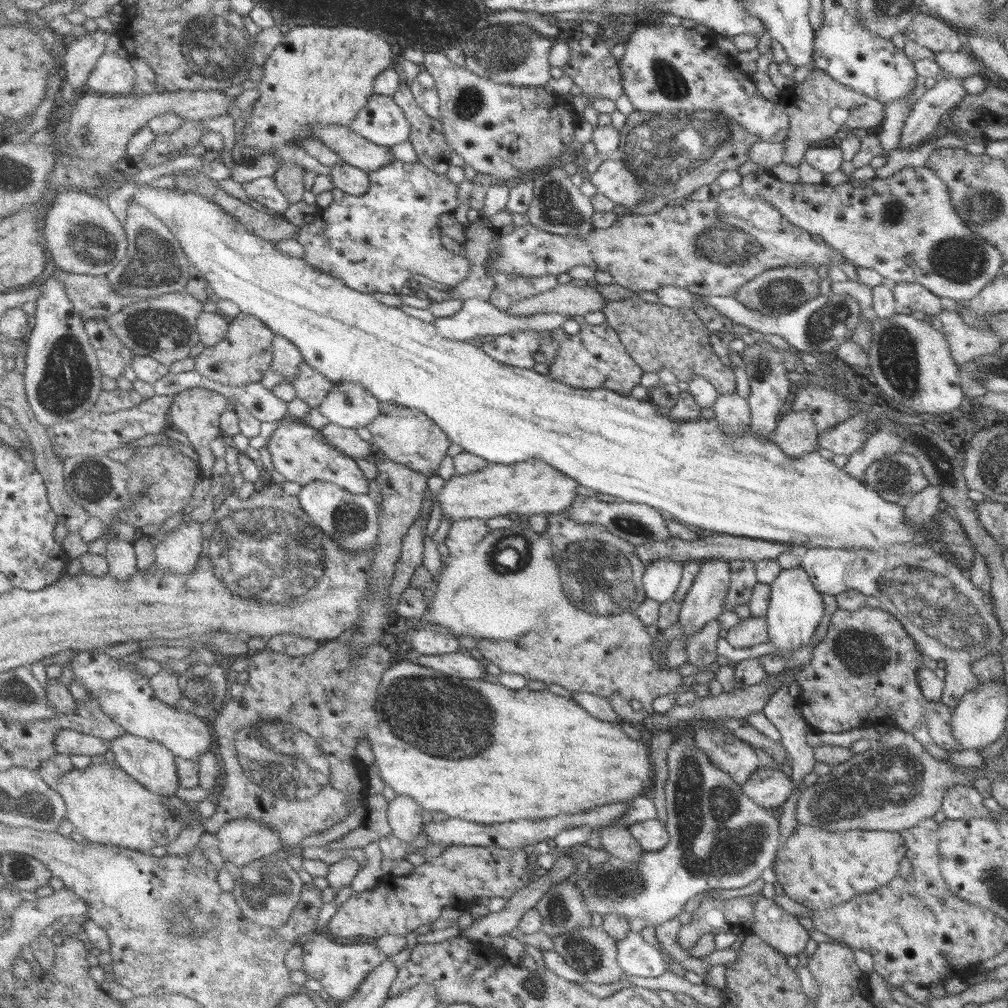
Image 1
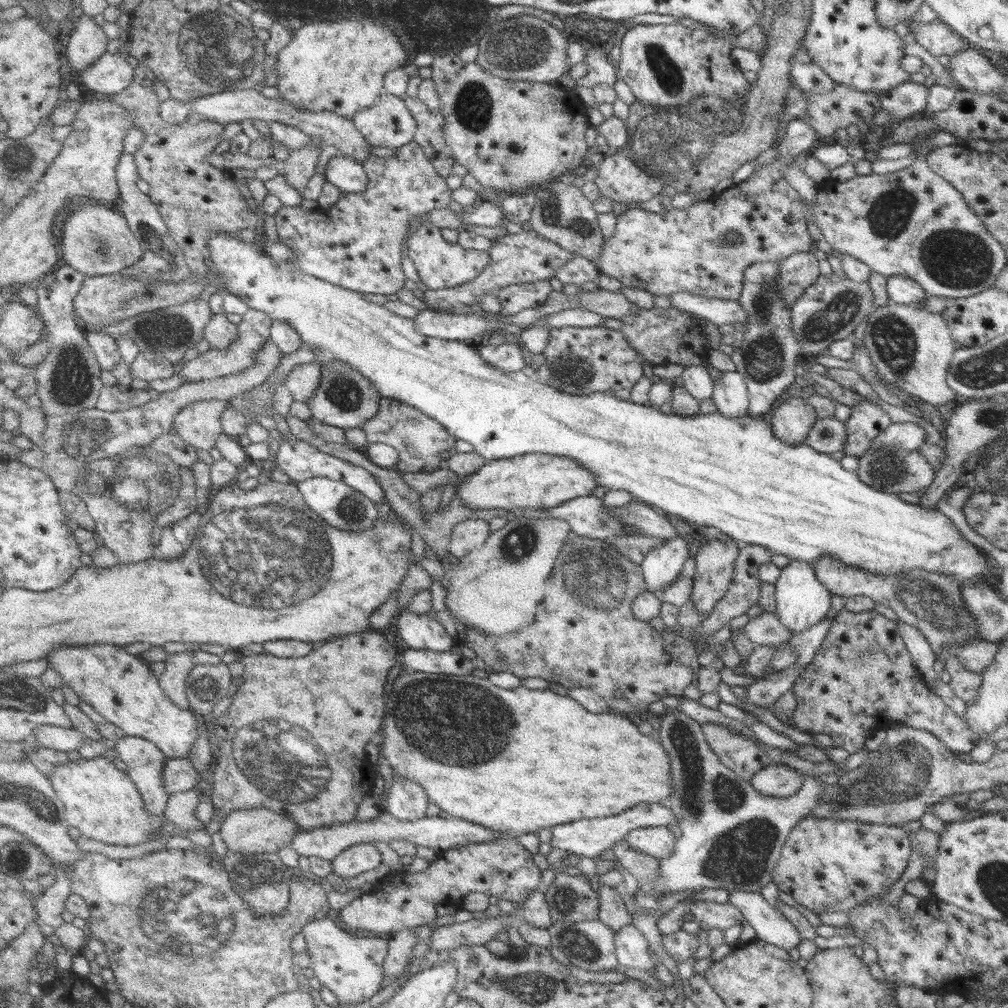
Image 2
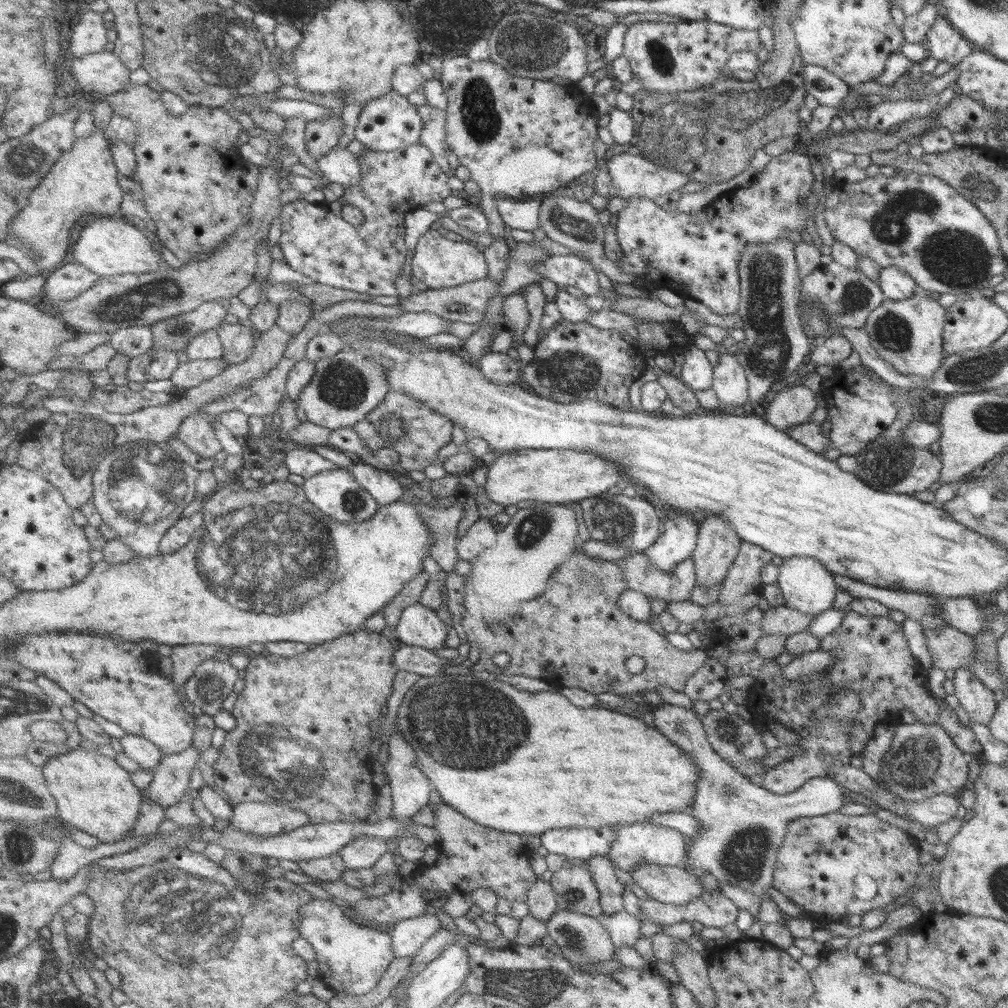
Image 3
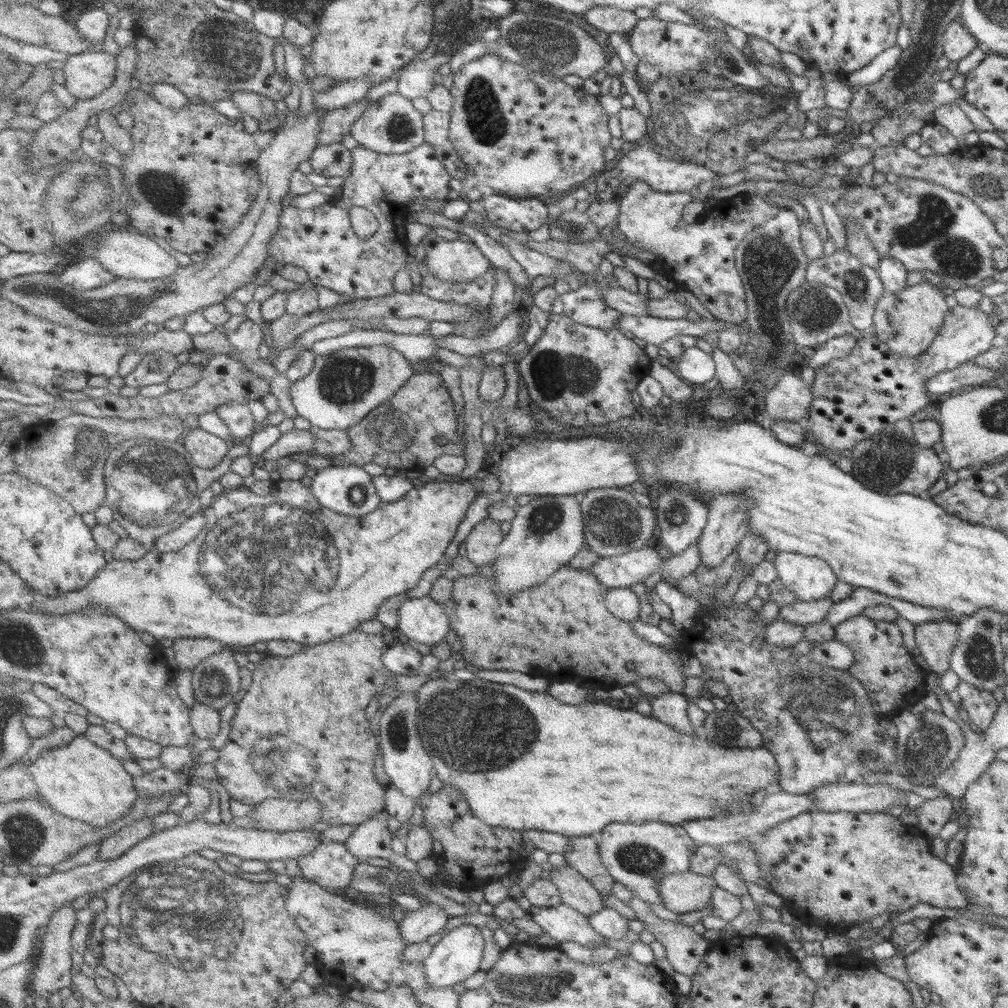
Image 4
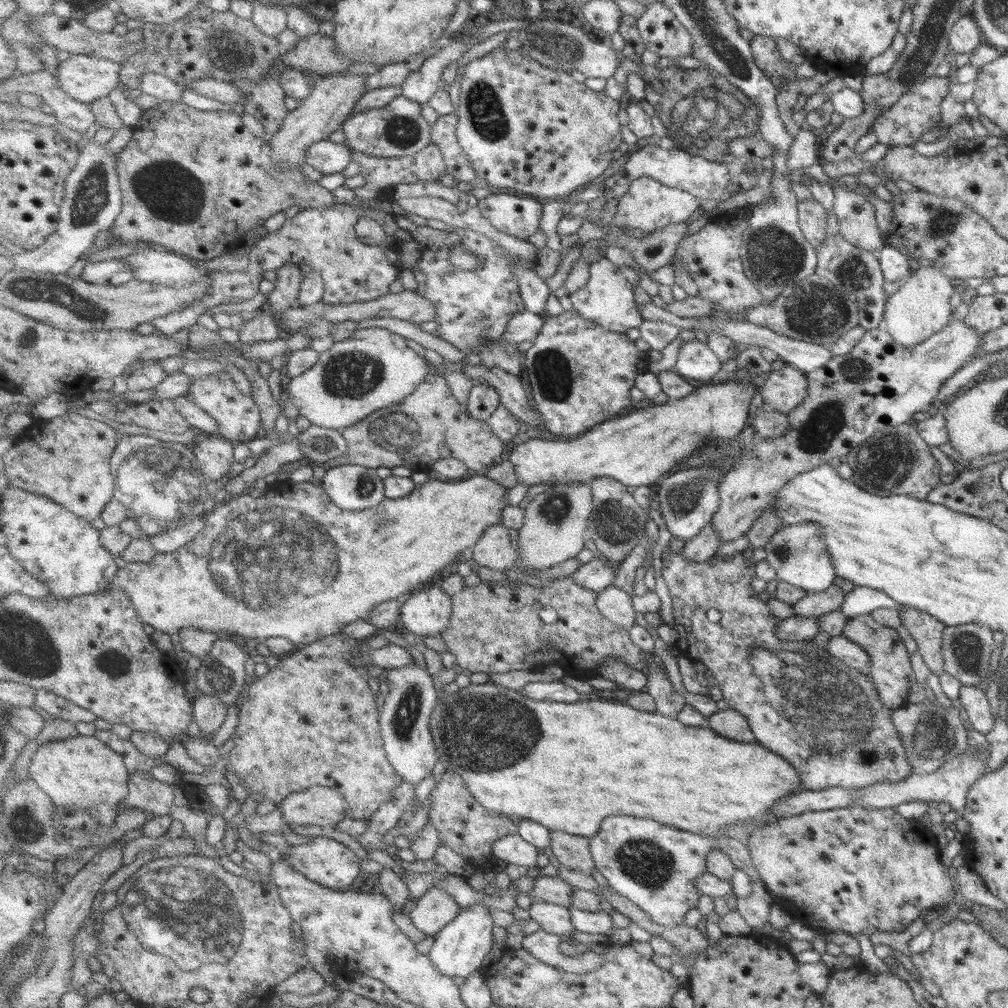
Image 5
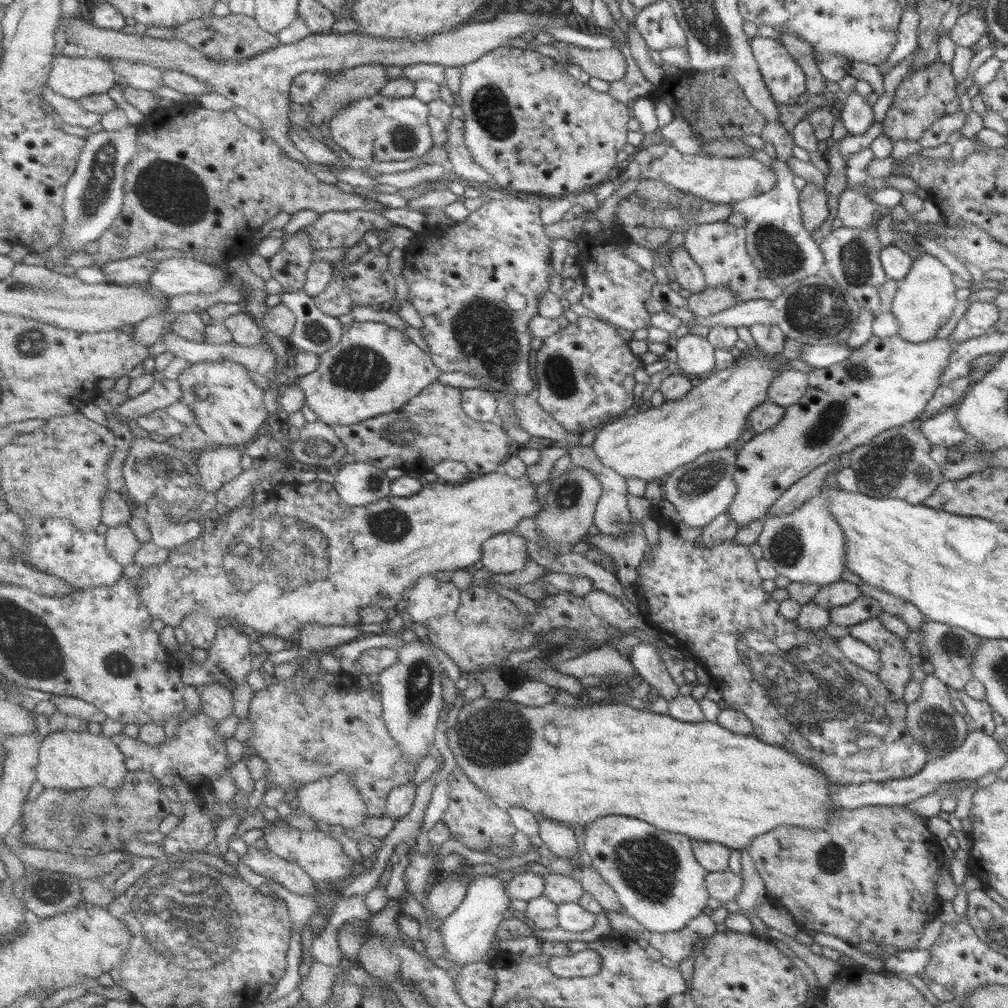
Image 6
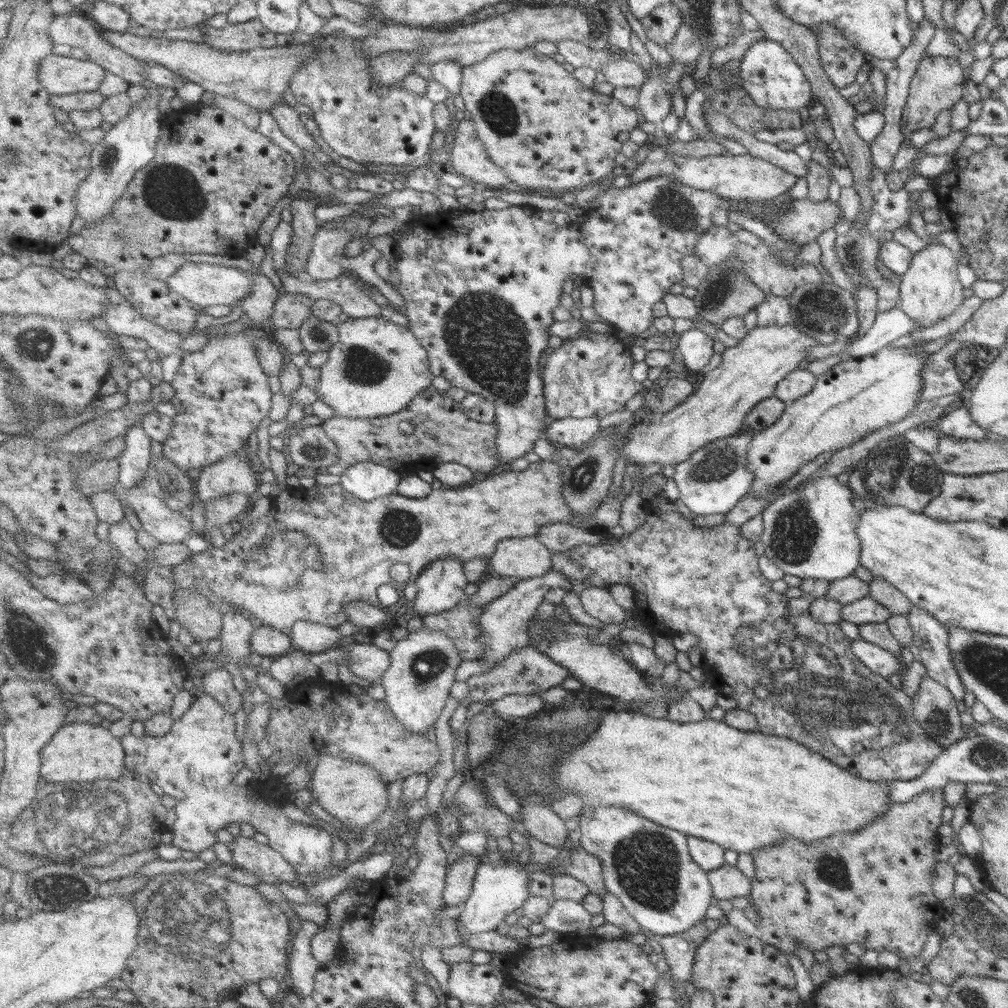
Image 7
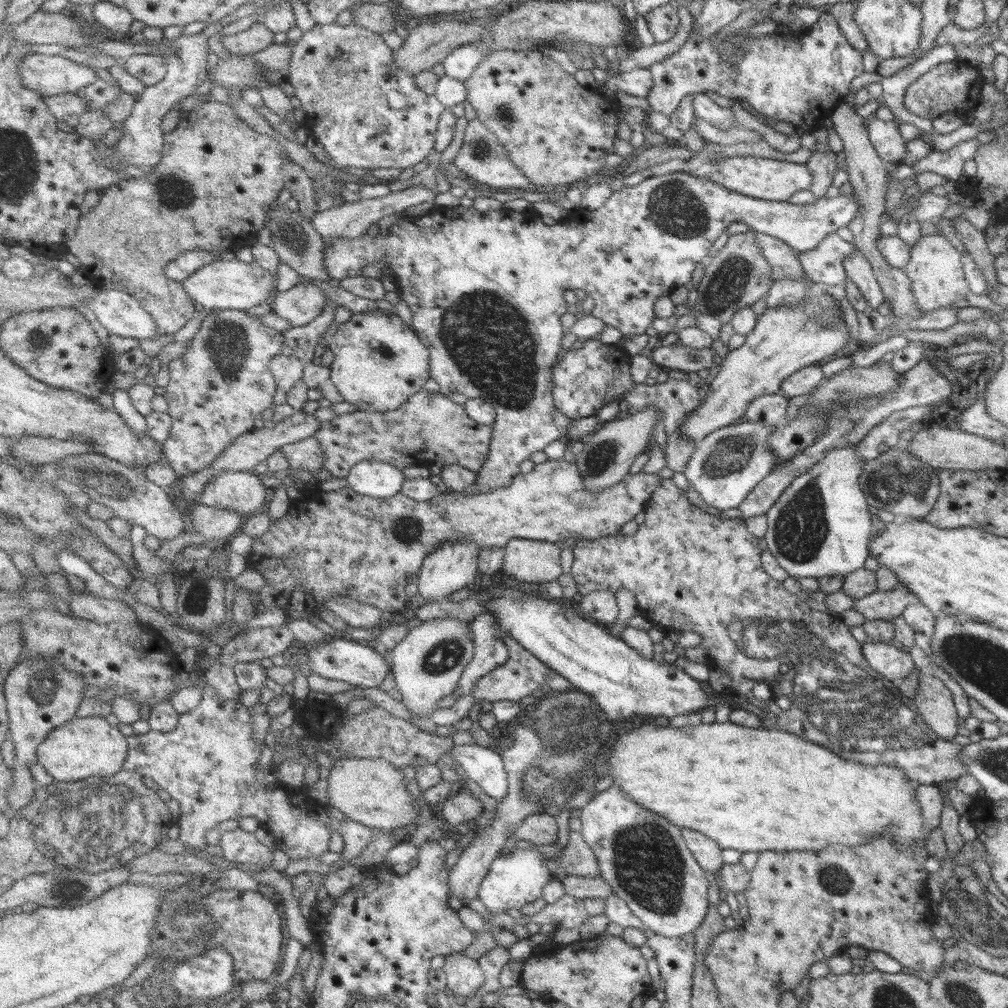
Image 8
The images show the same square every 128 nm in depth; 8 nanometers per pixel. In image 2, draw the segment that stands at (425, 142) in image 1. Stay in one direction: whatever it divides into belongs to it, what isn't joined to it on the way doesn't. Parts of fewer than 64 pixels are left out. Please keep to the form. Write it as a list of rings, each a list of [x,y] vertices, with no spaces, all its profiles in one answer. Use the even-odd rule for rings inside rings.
[[[409,96],[404,100],[418,120],[415,142],[424,148],[438,173],[446,178],[454,175],[457,157],[445,138],[445,117],[441,112],[432,112],[430,105],[422,101],[419,96]]]

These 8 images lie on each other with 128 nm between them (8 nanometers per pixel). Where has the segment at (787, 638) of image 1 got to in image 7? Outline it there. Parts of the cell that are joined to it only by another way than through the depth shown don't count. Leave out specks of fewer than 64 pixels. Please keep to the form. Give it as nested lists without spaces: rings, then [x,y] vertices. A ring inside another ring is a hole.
[[[820,475],[808,481],[801,489],[793,489],[776,497],[762,512],[763,531],[761,541],[766,555],[785,574],[801,579],[824,580],[828,583],[838,581],[853,574],[860,565],[860,541],[857,535],[858,516],[861,512],[852,505],[855,495],[842,485],[836,475]]]

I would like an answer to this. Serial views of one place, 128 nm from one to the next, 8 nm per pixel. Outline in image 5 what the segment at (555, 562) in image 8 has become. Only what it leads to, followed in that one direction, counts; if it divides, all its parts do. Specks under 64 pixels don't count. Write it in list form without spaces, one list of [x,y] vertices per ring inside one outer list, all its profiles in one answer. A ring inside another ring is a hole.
[[[493,524],[478,541],[470,556],[478,565],[503,571],[516,568],[519,550],[512,542],[510,529],[505,524]]]

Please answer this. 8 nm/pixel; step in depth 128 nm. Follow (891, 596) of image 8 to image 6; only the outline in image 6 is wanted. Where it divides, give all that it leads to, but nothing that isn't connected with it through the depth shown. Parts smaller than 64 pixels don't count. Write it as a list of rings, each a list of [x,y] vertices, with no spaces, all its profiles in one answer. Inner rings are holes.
[[[859,597],[850,604],[836,606],[828,612],[830,624],[847,628],[866,620],[878,619],[880,613],[882,613],[881,604],[869,597]]]

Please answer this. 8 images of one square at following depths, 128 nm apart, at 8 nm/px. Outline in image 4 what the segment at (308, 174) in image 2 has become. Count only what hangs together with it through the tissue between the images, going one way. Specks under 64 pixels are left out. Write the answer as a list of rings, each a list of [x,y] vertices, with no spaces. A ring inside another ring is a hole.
[[[366,100],[348,105],[346,108],[332,110],[326,117],[322,117],[322,133],[318,146],[330,146],[334,143],[344,142],[344,137],[352,135],[354,124],[364,115],[370,102]]]

